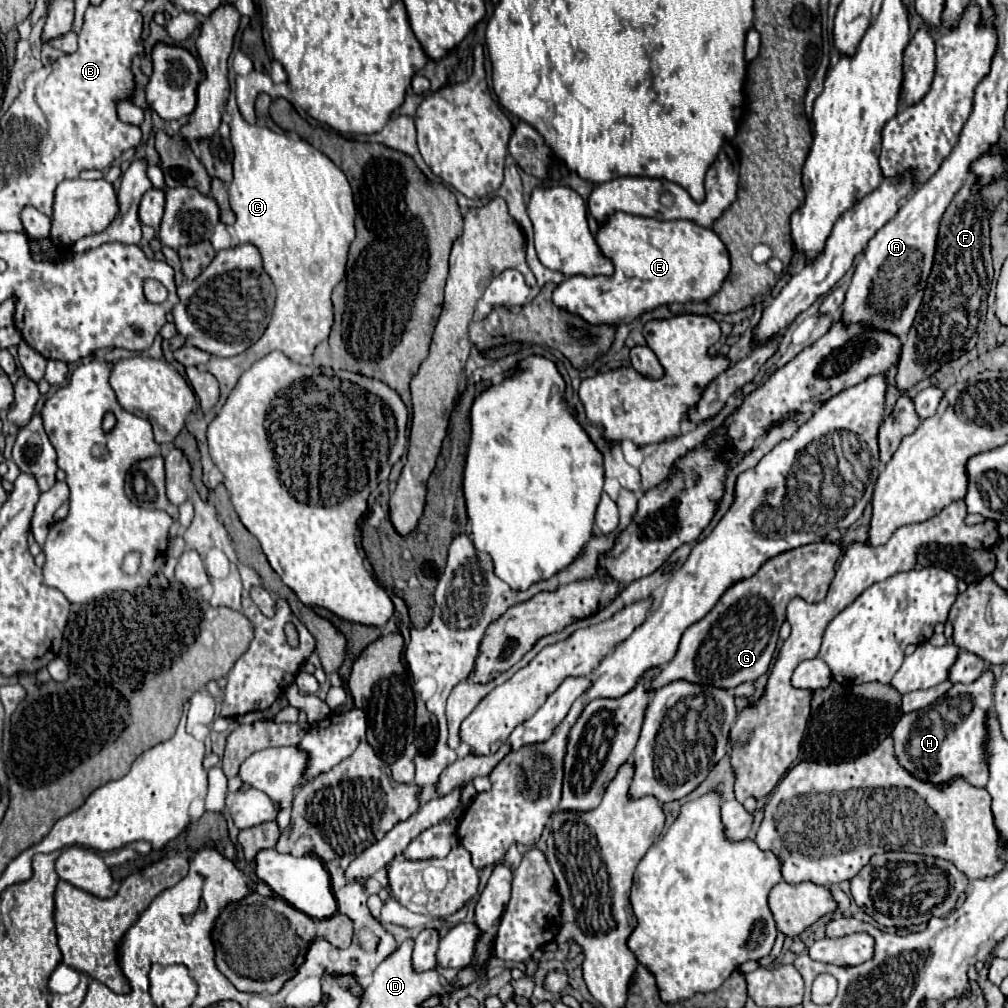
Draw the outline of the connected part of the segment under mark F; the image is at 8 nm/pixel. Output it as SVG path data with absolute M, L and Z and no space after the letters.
M969 175L941 219L935 263L927 279L923 303L919 307L919 315L915 315L911 331L907 333L907 337L903 337L903 353L895 375L897 391L911 389L919 381L929 379L933 373L937 373L945 363L959 359L965 351L973 349L979 331L983 329L987 313L987 293L993 279L989 217L995 205L1007 193L1007 179L999 179L987 185L979 195L971 193L973 181L975 177Z

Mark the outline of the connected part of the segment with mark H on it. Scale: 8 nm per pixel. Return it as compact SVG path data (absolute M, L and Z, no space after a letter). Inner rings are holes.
M993 673L983 675L969 683L955 683L927 709L907 713L893 729L895 757L917 779L933 785L945 785L953 777L963 777L973 787L985 787L989 773L985 763L985 713L993 707ZM949 725L949 729L945 727Z

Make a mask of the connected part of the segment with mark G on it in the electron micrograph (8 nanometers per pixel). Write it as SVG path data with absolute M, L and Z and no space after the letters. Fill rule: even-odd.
M809 543L769 559L753 577L735 583L701 621L687 627L677 655L651 679L649 691L657 691L673 681L733 691L739 683L759 679L773 661L787 603L793 597L803 597L807 603L823 601L835 577L839 555L841 547L837 543Z

